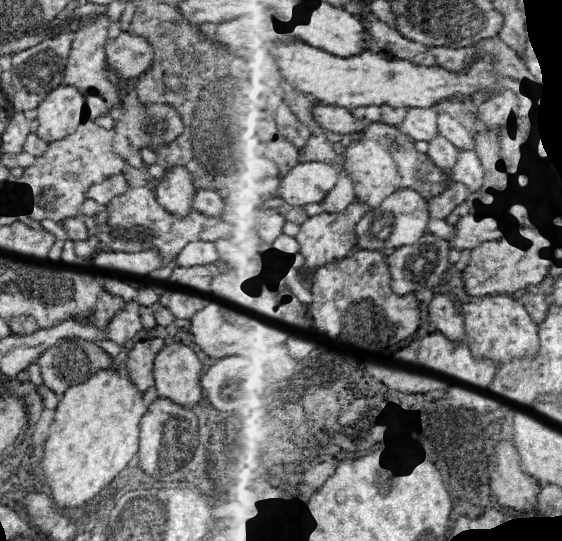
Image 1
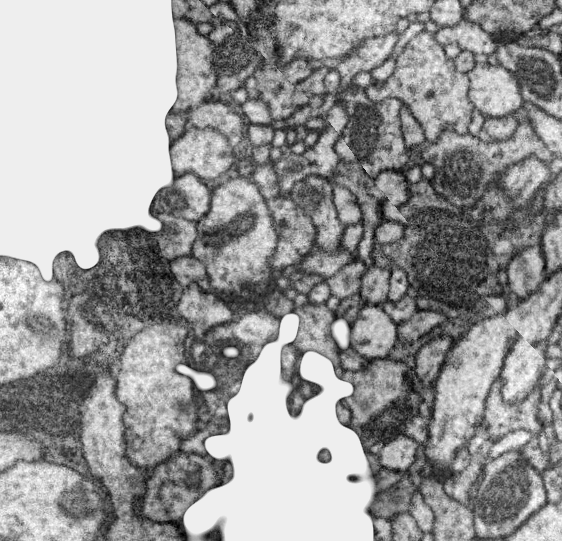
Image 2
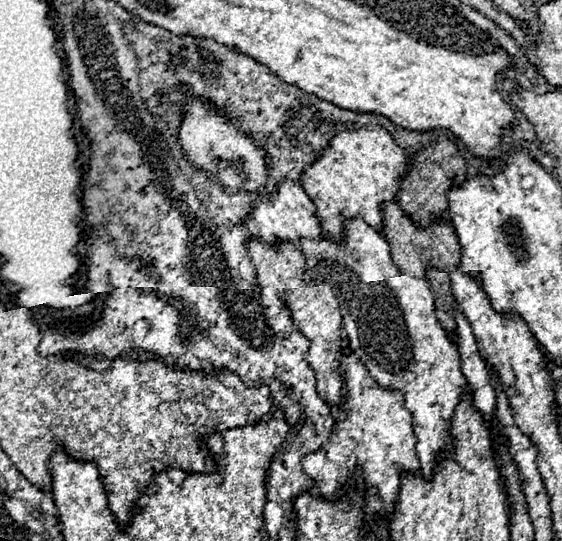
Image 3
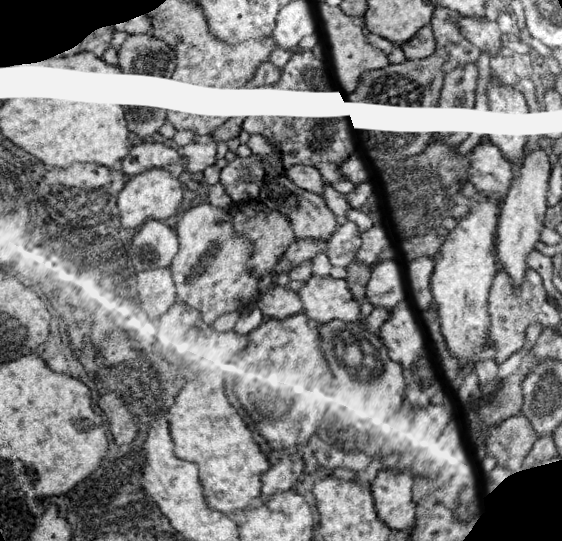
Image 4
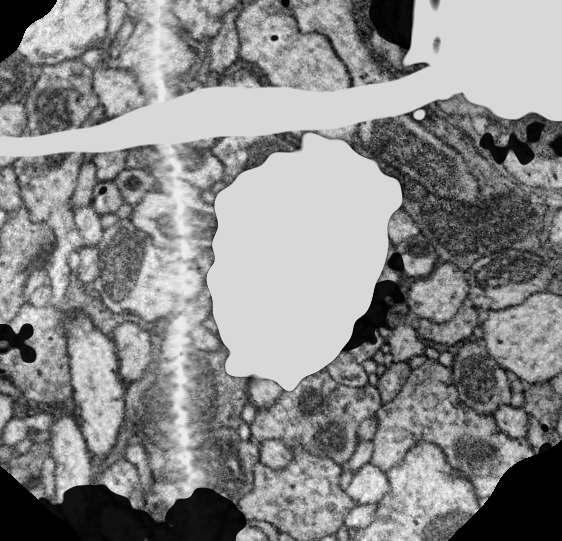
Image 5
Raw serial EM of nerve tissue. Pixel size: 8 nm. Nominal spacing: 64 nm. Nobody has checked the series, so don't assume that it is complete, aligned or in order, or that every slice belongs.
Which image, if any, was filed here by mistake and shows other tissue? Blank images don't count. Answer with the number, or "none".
3

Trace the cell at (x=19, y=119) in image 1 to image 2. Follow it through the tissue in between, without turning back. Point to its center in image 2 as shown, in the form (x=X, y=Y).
(x=470, y=38)

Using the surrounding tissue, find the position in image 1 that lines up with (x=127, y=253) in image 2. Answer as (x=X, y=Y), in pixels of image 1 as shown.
(x=295, y=407)

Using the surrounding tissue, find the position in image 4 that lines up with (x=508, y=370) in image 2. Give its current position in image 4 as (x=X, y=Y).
(x=500, y=269)

